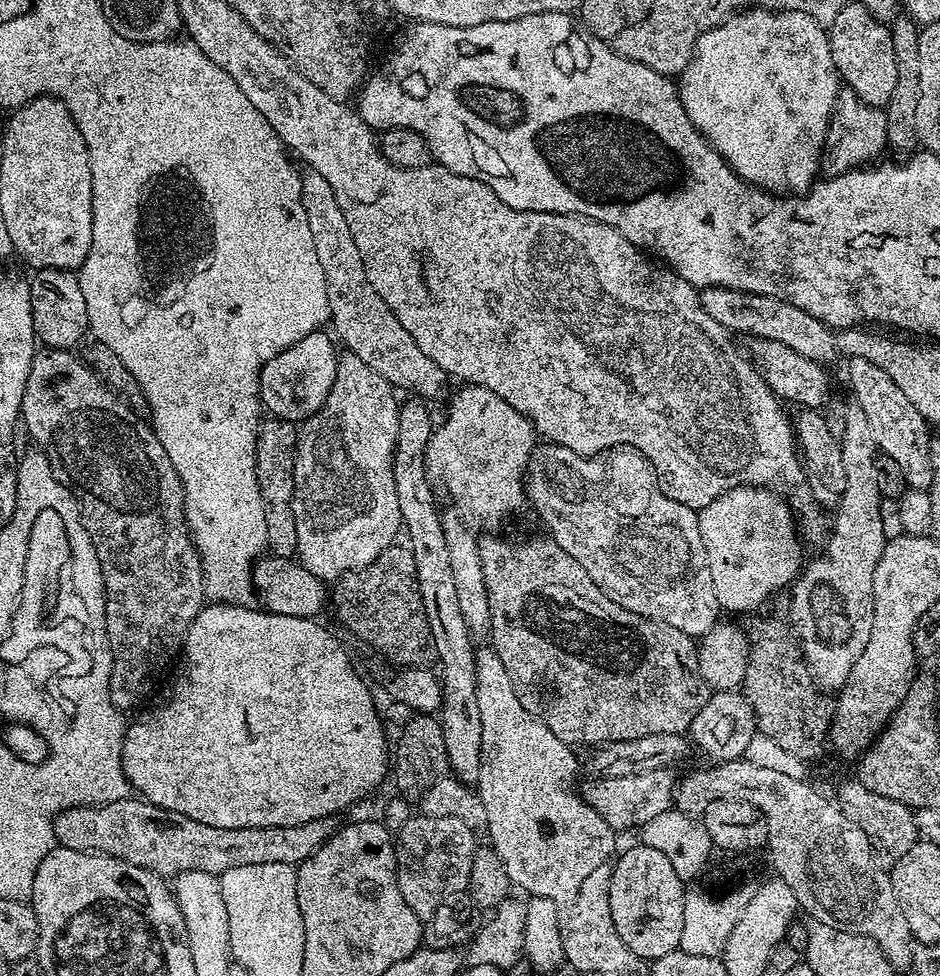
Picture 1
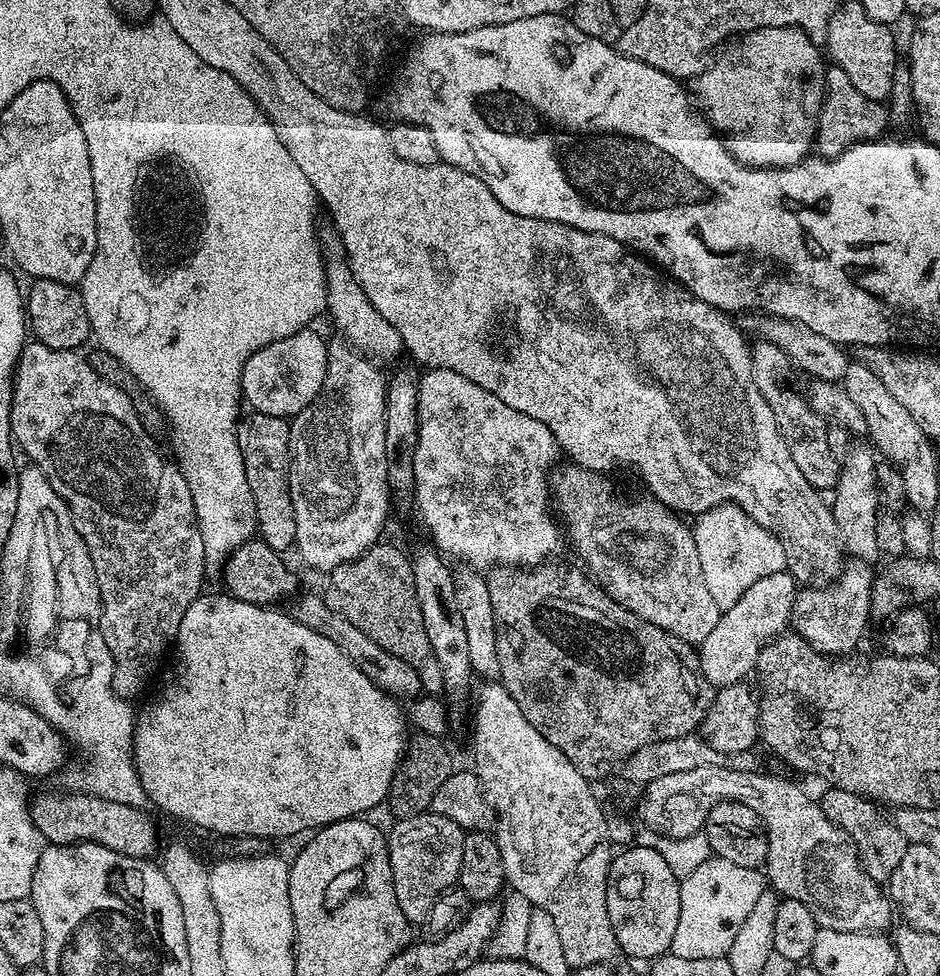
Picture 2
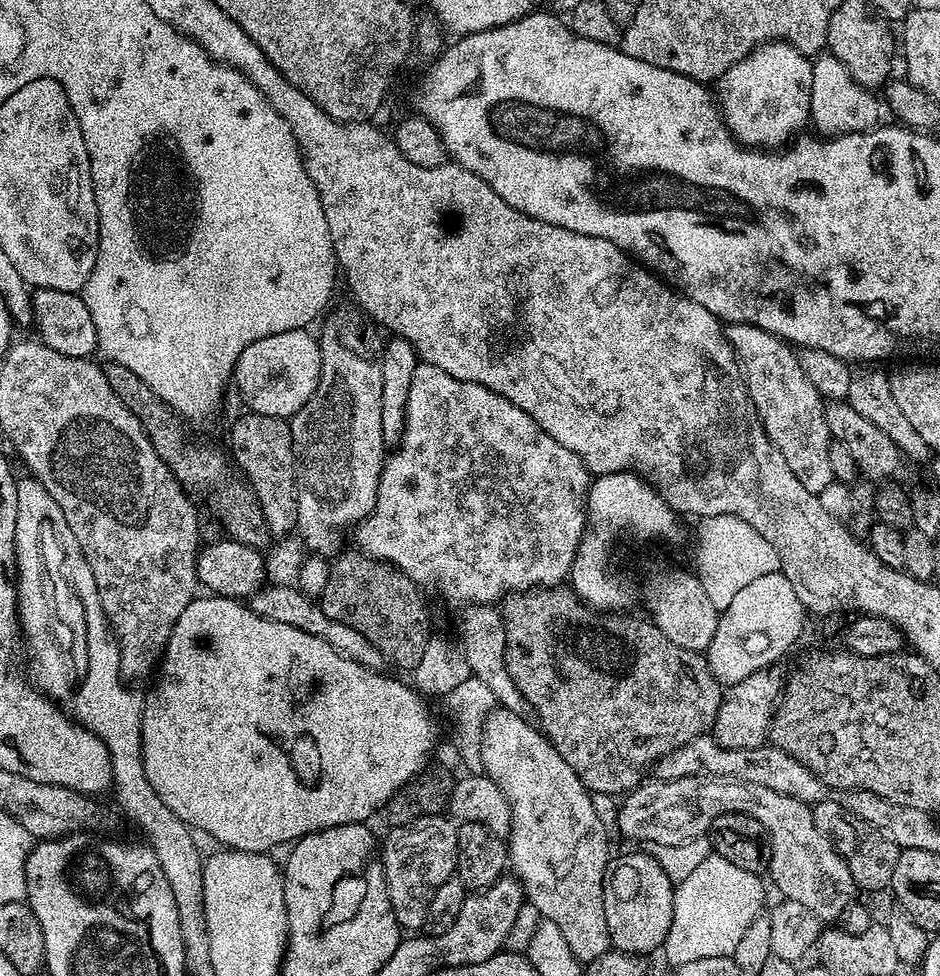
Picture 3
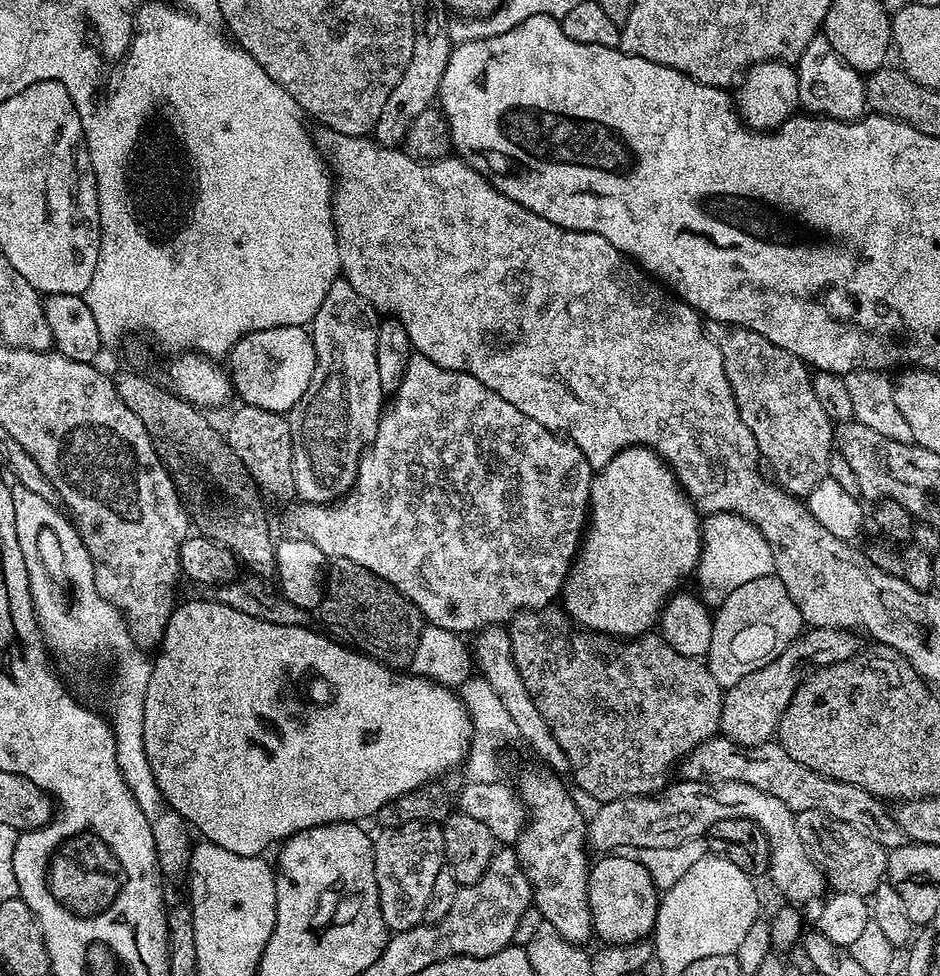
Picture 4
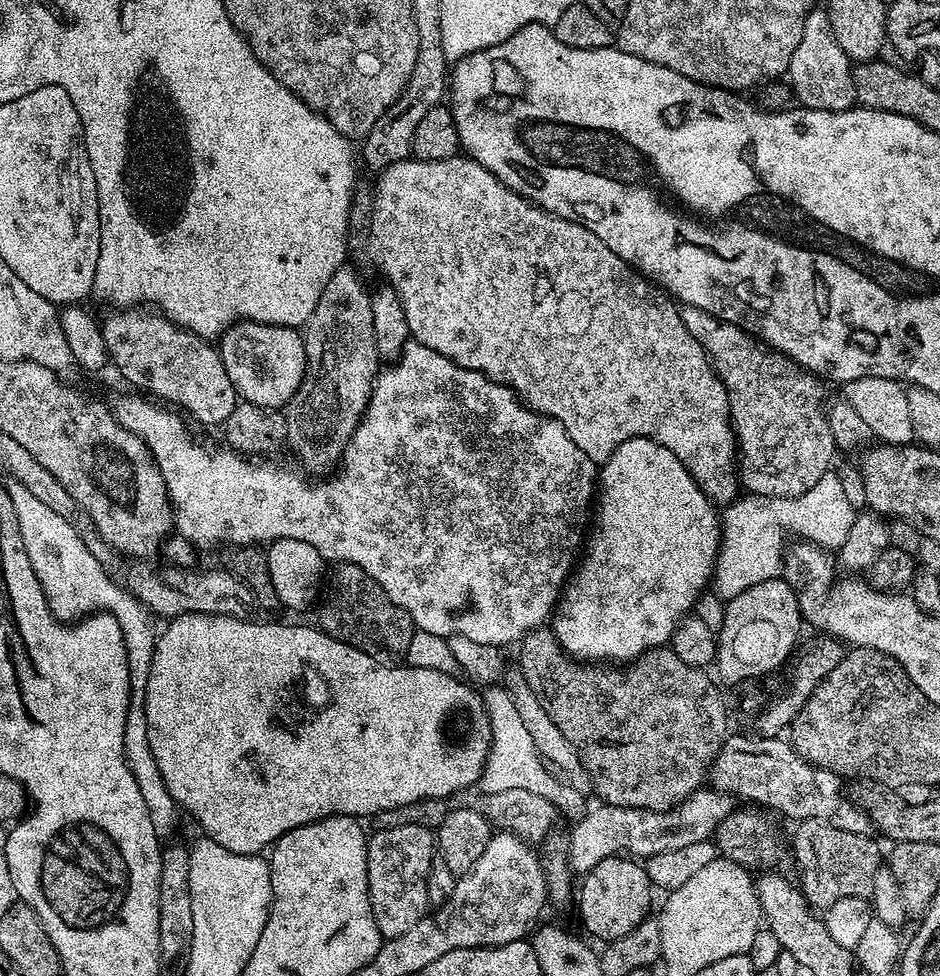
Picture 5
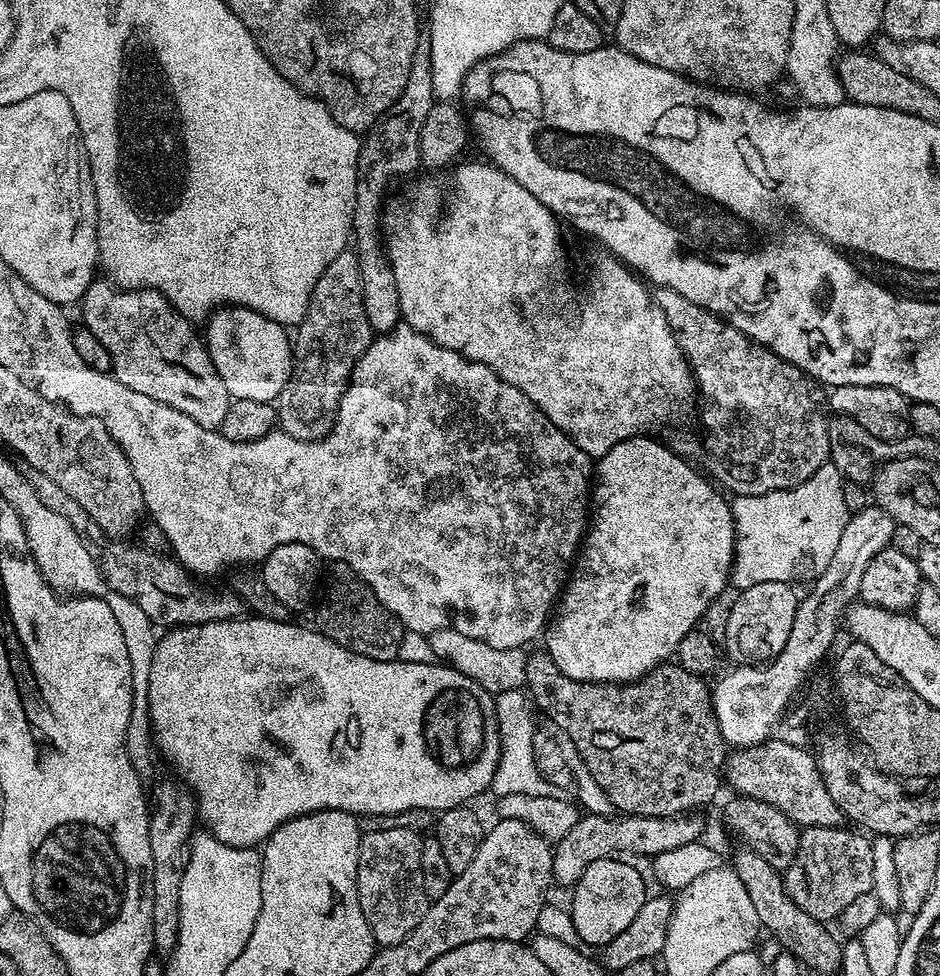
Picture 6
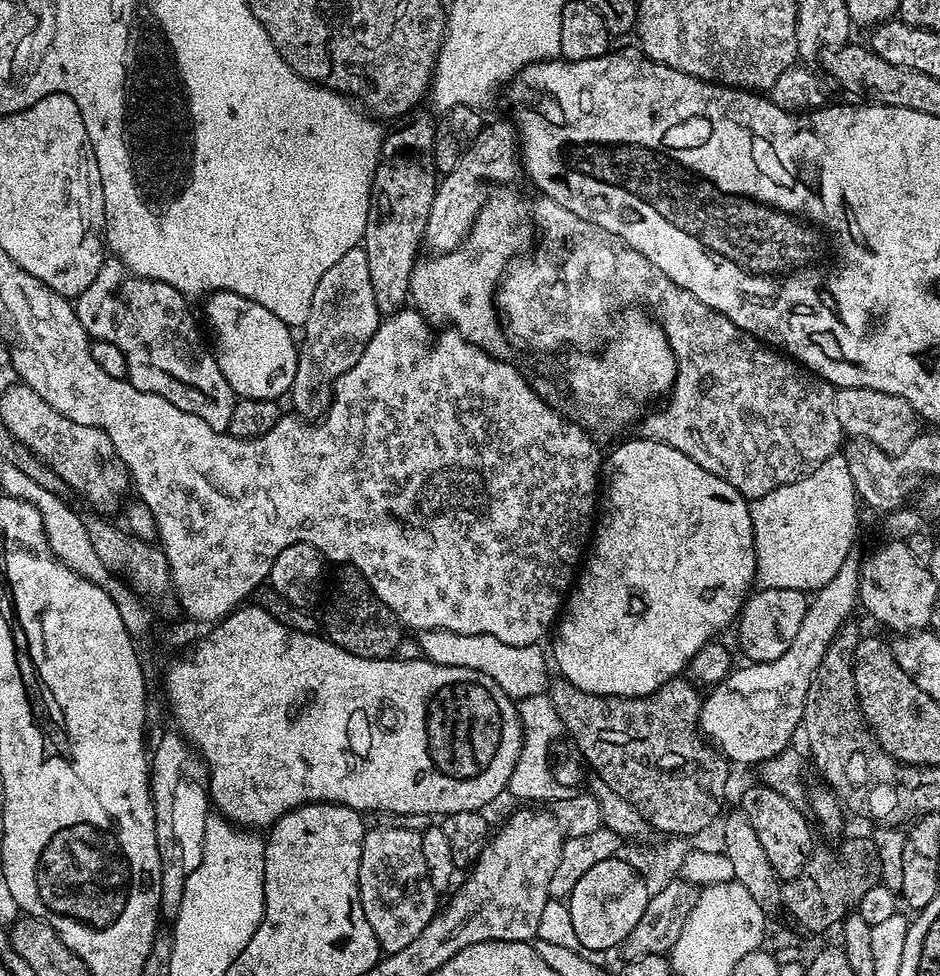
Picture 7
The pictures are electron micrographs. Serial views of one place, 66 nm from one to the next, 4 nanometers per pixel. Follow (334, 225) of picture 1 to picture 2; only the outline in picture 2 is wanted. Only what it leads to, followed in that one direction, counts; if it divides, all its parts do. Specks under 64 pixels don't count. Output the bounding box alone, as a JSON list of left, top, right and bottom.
[322,226,405,361]

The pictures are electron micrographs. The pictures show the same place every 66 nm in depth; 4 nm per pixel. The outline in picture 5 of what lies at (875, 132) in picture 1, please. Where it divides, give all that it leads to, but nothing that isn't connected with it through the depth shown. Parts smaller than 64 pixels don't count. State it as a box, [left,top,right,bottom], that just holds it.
[786,7,857,110]

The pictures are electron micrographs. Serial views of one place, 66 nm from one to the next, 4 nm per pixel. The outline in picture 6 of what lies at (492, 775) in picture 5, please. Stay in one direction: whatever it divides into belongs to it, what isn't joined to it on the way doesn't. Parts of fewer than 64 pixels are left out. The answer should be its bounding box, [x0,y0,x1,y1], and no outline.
[491,689,562,798]

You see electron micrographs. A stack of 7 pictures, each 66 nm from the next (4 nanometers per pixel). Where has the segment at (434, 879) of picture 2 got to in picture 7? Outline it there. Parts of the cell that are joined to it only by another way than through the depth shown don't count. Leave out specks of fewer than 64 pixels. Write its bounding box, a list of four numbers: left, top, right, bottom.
[358,828,438,953]

